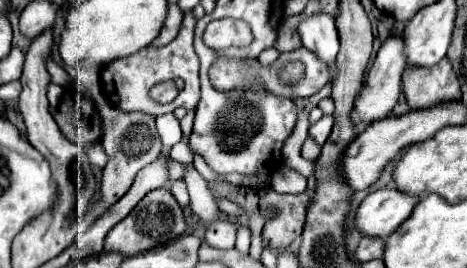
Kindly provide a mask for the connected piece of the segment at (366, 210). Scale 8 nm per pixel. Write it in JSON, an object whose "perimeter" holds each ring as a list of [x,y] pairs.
{"perimeter":[[[382,188],[368,194],[356,210],[354,228],[362,236],[386,238],[408,218],[414,210],[416,198],[408,198],[408,194],[400,194],[392,188]]]}

